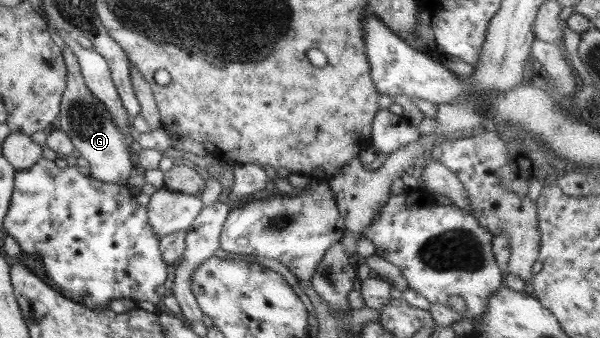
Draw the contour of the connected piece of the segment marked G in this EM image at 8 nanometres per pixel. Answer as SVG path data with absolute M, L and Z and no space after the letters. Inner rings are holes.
M64 45L61 49L66 67L66 86L60 95L60 108L57 117L57 128L61 130L79 151L80 156L87 161L90 167L90 176L102 182L119 185L126 184L132 164L129 162L128 141L114 124L104 105L96 100L82 79L76 57Z

